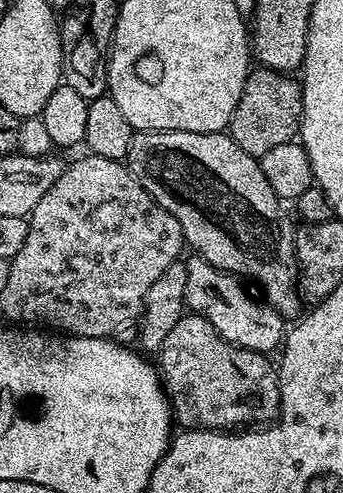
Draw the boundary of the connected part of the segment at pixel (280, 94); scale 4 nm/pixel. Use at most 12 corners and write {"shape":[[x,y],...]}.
{"shape":[[257,67],[227,129],[258,159],[298,136],[302,84]]}

